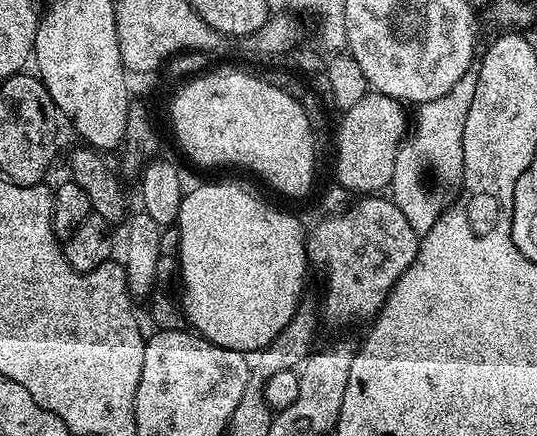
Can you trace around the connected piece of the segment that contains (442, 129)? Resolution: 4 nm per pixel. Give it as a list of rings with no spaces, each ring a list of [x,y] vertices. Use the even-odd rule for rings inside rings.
[[[473,67],[465,71],[455,86],[441,95],[441,99],[422,102],[416,108],[419,110],[413,113],[413,128],[409,136],[397,151],[389,196],[394,205],[401,207],[401,215],[409,219],[409,227],[413,227],[417,234],[428,233],[445,208],[444,202],[435,201],[434,195],[427,190],[423,182],[423,168],[428,165],[443,185],[458,186],[463,180],[465,115],[469,115],[469,107],[473,107],[473,91],[477,91],[478,74],[478,68]]]

